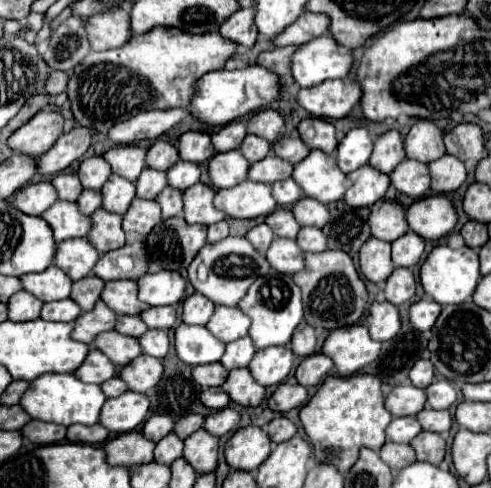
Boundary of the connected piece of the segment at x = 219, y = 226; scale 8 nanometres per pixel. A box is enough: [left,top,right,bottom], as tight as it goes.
[207,221,229,241]

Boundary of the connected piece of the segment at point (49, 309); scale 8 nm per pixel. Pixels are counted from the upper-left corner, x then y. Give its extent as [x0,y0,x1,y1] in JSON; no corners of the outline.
[41,299,81,321]

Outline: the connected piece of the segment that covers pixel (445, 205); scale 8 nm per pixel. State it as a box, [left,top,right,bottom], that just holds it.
[407,195,459,241]

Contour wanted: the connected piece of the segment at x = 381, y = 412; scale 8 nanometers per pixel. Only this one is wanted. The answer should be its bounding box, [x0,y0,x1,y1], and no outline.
[299,375,391,471]

